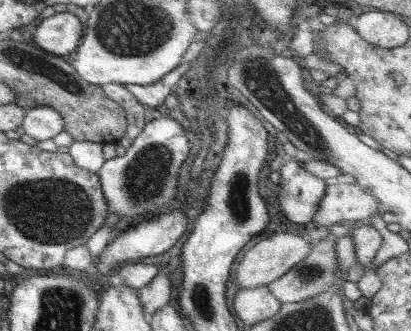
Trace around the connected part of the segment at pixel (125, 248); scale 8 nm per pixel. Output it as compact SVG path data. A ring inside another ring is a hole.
M179 209L172 210L169 214L165 212L132 223L119 236L113 237L113 240L109 242L101 256L99 256L98 267L96 265L93 265L93 267L103 275L112 277L114 274L113 269L119 262L125 262L126 260L138 262L143 261L145 257L152 258L157 254L164 254L181 238L187 228L187 223L187 216L183 212L179 212Z

